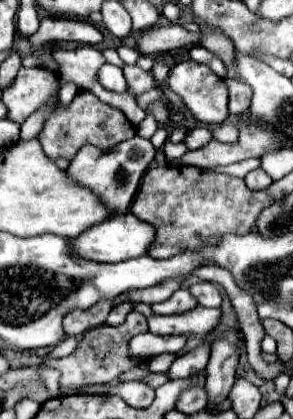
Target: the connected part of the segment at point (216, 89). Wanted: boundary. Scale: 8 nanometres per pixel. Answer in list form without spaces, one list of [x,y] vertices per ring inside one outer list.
[[[194,60],[178,62],[168,76],[168,86],[182,96],[186,108],[196,120],[204,124],[222,124],[228,118],[228,86],[224,78],[218,78],[206,64],[198,64]]]

